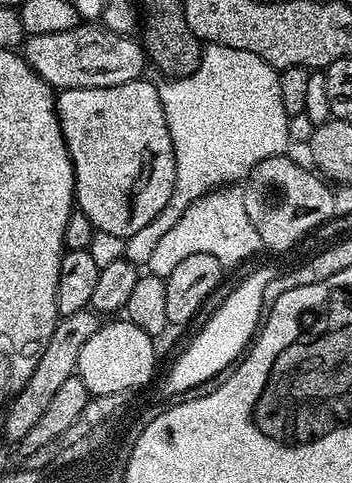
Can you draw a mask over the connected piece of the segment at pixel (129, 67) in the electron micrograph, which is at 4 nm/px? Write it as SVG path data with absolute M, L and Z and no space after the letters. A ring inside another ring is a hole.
M80 22L73 30L61 30L58 34L27 36L21 55L27 65L55 90L121 86L140 79L144 75L143 67L146 69L149 64L138 39L110 32L91 22Z

